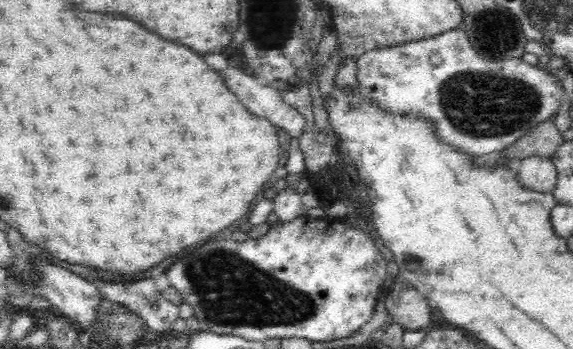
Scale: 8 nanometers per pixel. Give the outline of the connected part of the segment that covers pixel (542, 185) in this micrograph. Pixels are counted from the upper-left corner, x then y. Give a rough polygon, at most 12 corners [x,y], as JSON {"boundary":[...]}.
{"boundary":[[531,155],[515,166],[519,181],[540,193],[555,190],[550,157]]}

